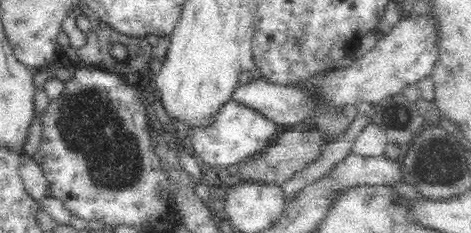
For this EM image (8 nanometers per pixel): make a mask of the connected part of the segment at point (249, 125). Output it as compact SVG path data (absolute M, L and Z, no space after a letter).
M231 100L223 105L214 123L207 128L188 128L190 142L195 149L196 156L215 168L231 168L241 164L248 158L264 151L280 133L282 127L249 106Z

